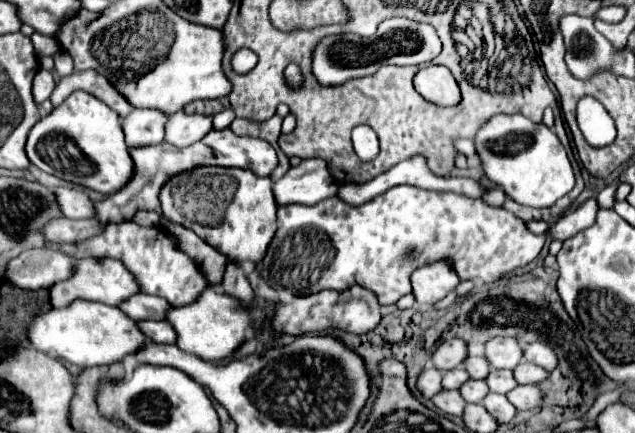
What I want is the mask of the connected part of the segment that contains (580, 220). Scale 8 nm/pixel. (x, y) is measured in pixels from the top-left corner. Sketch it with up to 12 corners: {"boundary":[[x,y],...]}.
{"boundary":[[595,198],[551,224],[555,240],[567,240],[595,222]]}

